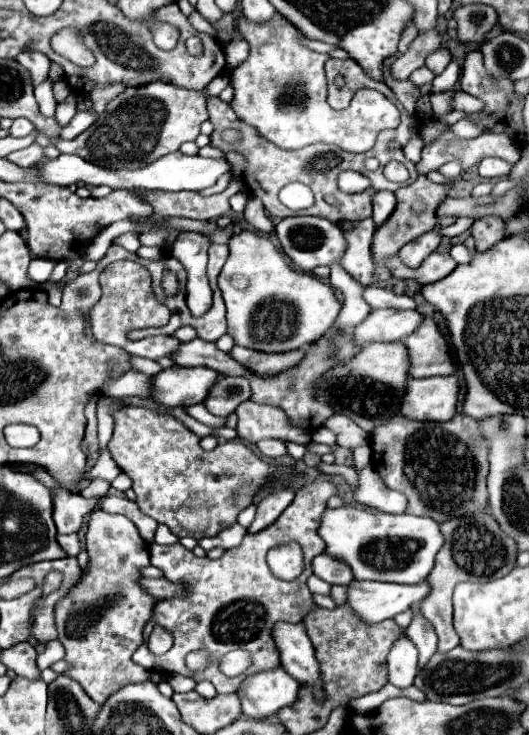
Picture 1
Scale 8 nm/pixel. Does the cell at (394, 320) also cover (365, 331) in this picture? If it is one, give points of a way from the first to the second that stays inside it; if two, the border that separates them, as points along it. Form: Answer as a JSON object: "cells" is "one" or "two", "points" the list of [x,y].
{"cells":"one","points":[[379,321]]}

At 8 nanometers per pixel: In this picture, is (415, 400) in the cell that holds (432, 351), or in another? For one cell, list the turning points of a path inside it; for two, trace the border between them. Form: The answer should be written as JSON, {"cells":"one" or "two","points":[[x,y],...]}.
{"cells":"two","points":[[411,378],[426,378],[429,376],[438,375],[448,376],[456,373]]}

